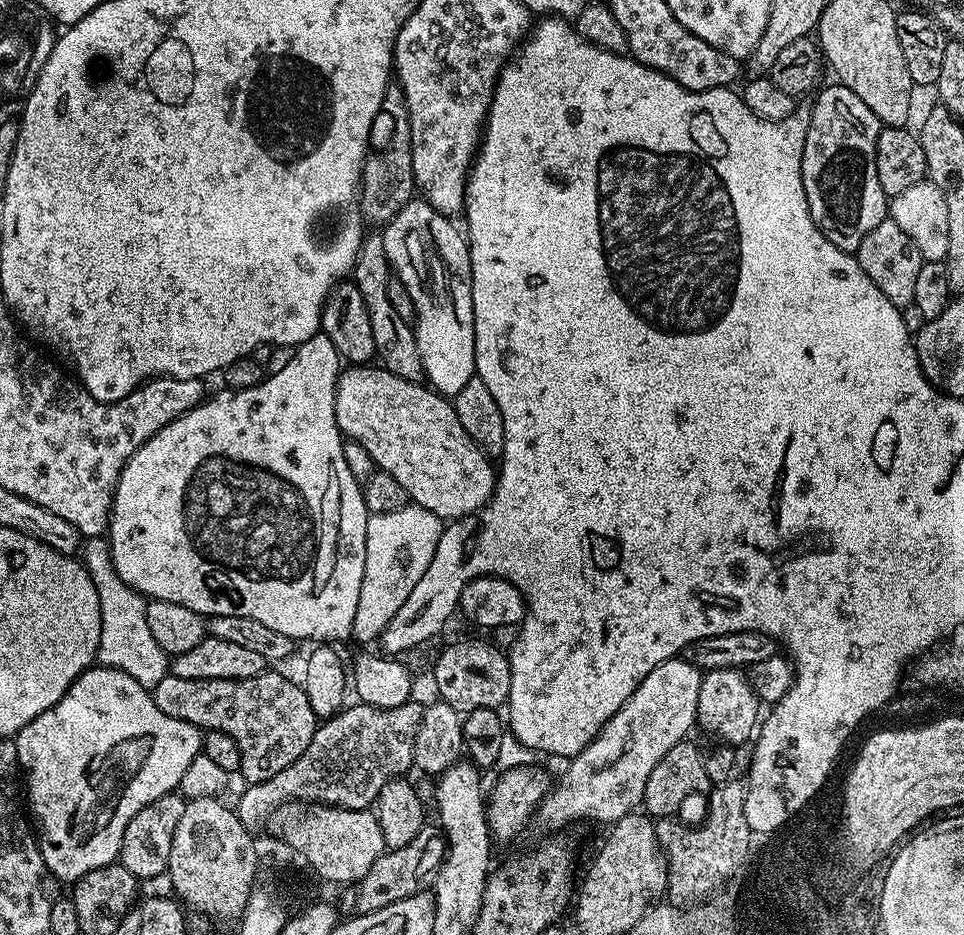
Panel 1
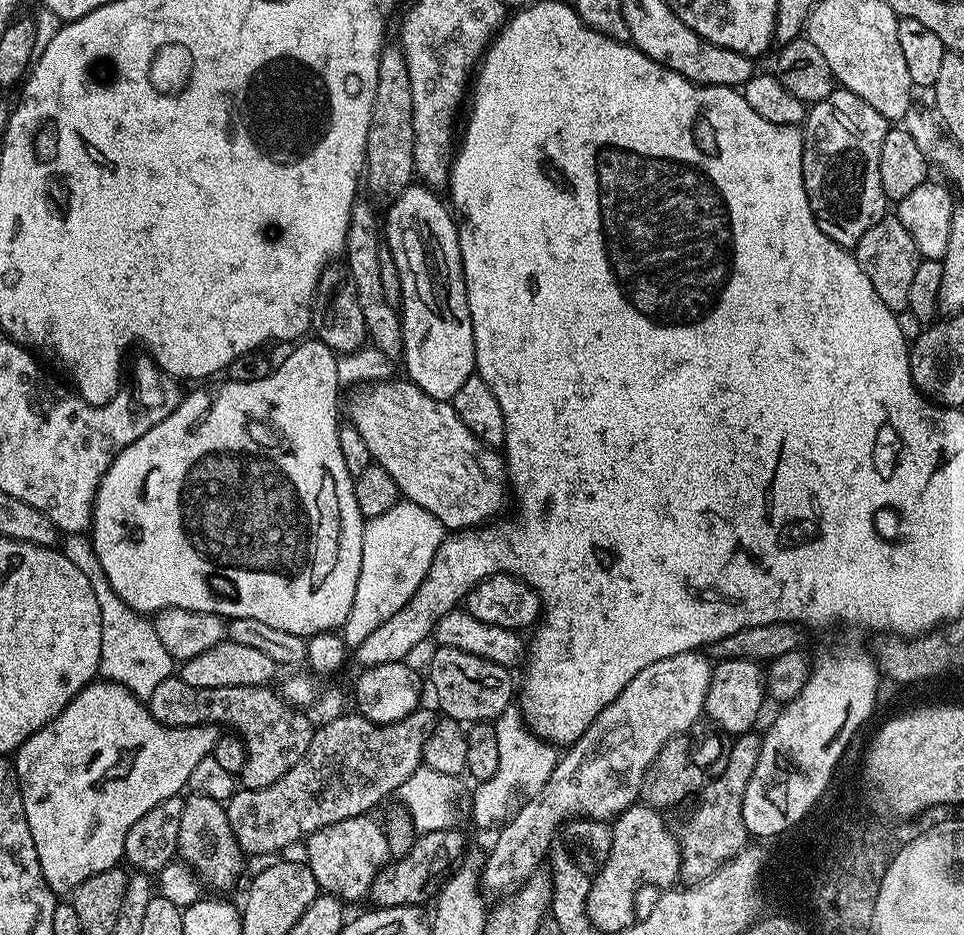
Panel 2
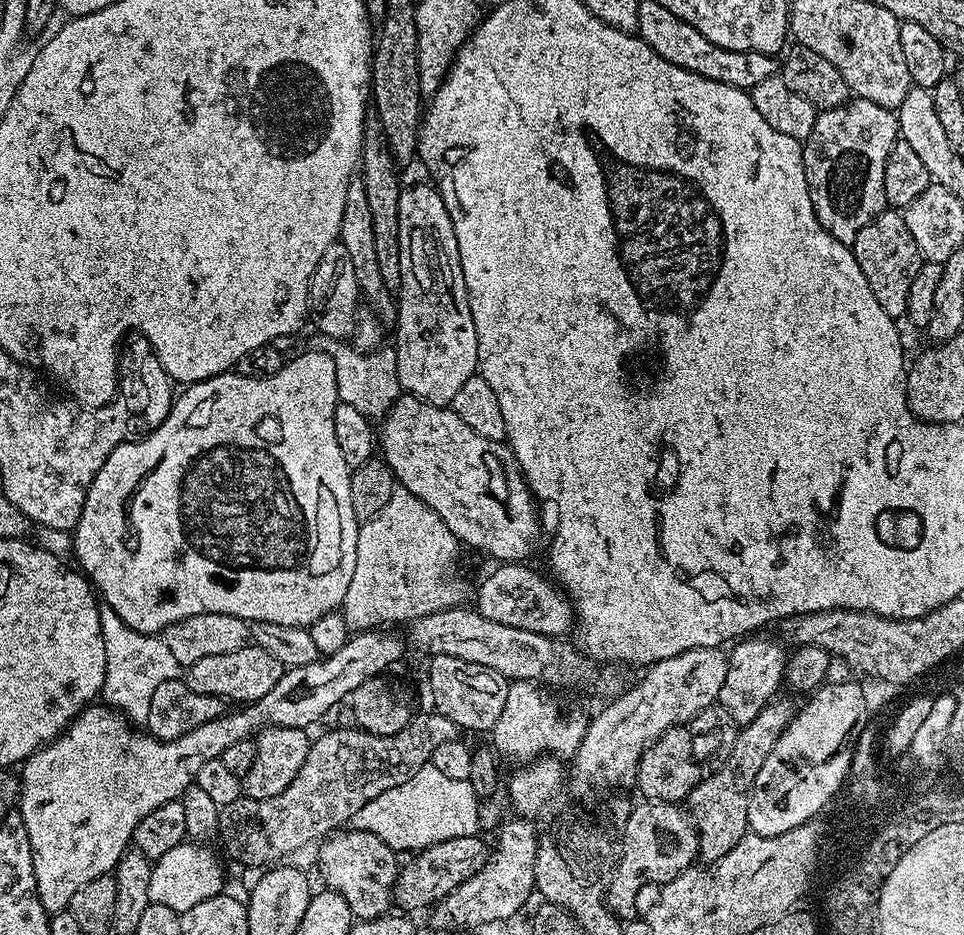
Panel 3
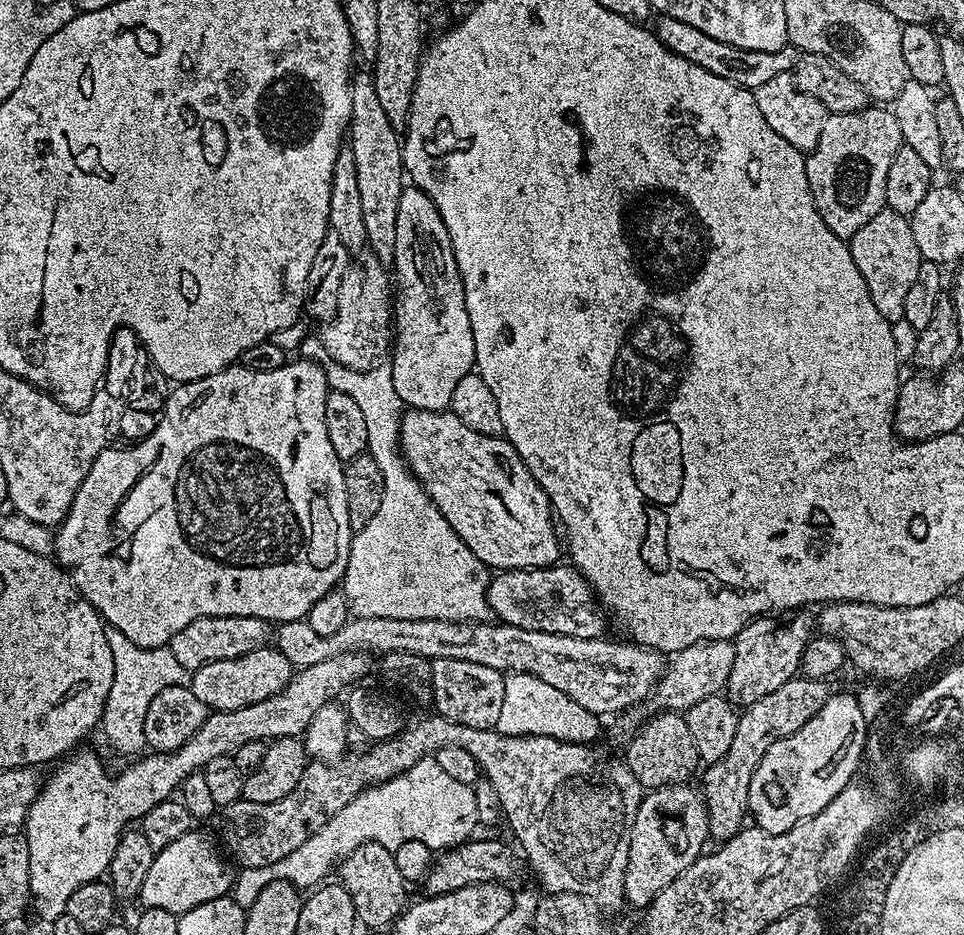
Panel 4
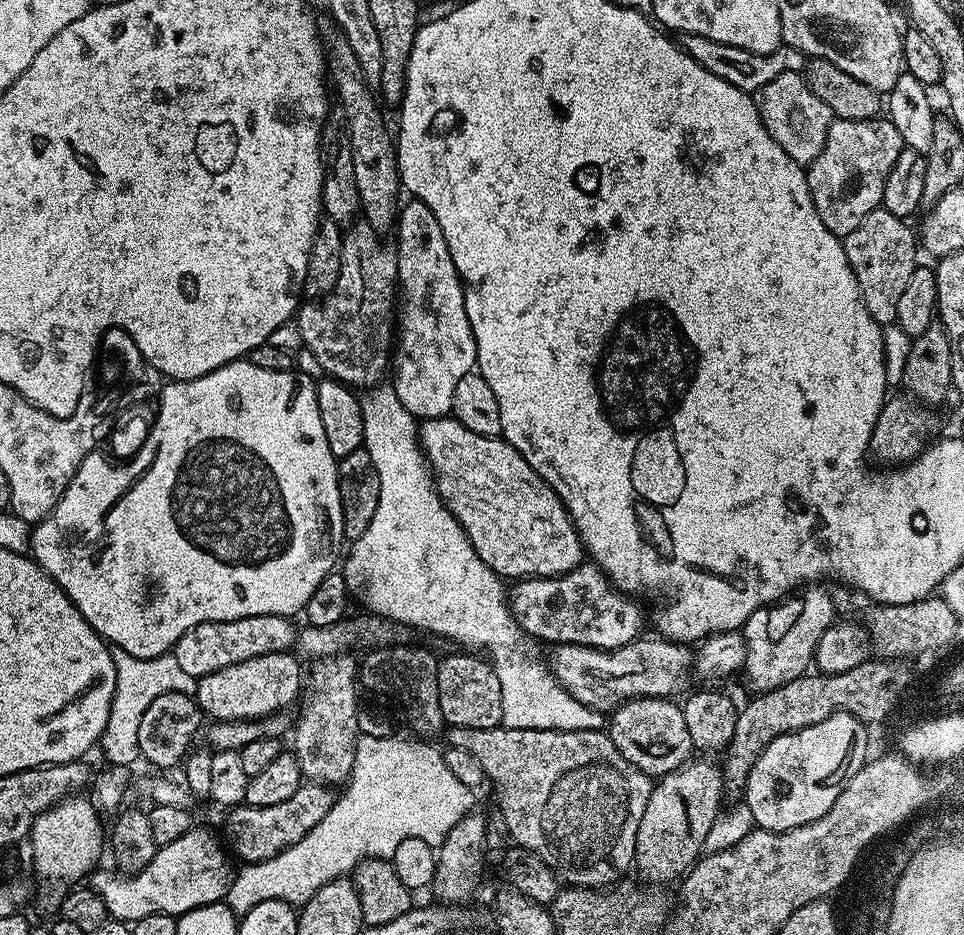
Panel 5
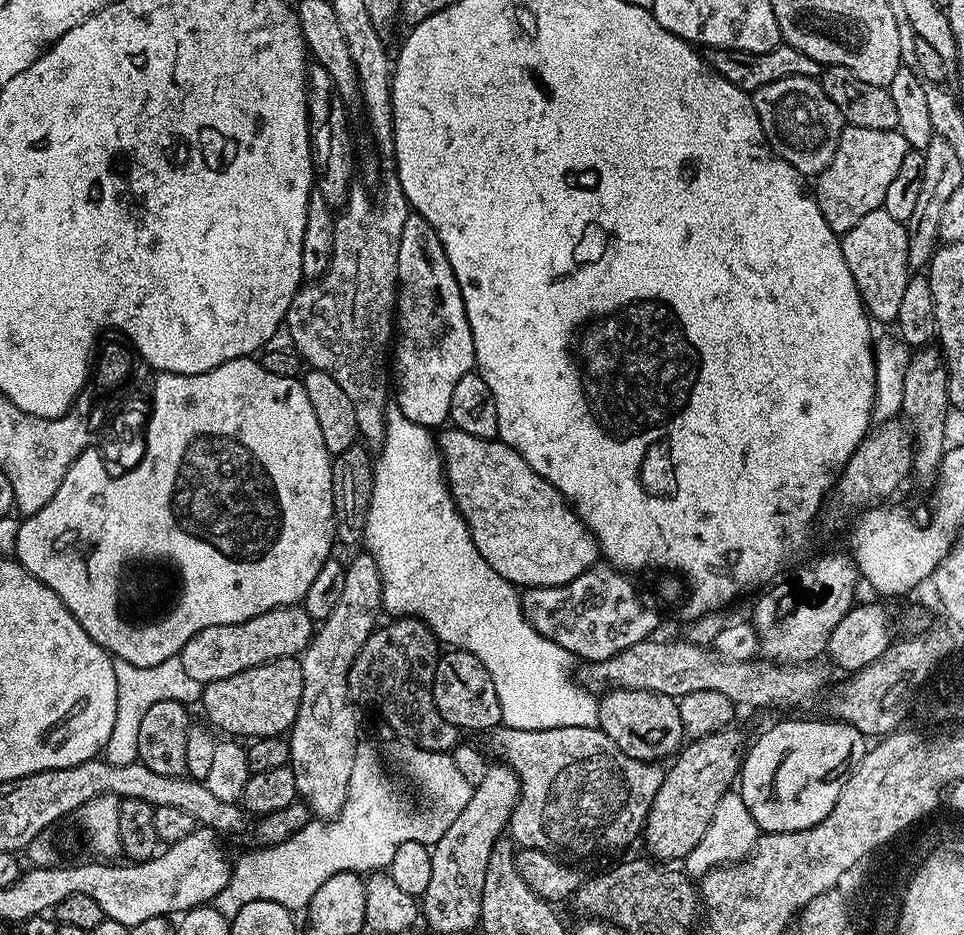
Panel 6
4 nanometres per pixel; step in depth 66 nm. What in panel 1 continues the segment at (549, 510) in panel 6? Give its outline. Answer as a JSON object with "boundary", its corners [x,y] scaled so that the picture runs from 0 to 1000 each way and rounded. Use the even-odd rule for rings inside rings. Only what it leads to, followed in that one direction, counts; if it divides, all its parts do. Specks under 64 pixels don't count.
{"boundary":[[[361,391],[354,397],[349,406],[349,453],[360,470],[371,473],[384,484],[384,490],[388,490],[393,504],[406,507],[416,518],[417,524],[421,524],[426,538],[434,540],[435,543],[446,545],[446,550],[456,553],[457,557],[479,556],[483,552],[497,548],[515,524],[516,502],[508,489],[490,472],[488,464],[483,464],[483,460],[479,460],[479,451],[475,451],[475,443],[470,429],[457,424],[455,419],[449,419],[447,414],[441,413],[439,410],[428,409],[422,406],[420,402],[411,402],[408,398],[401,398],[397,391]]]}

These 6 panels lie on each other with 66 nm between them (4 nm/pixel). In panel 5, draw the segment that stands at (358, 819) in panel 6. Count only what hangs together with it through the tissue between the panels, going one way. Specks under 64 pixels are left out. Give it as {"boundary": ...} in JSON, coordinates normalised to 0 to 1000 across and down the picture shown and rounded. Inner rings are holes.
{"boundary":[[[407,785],[398,788],[370,786],[365,828],[359,835],[356,844],[358,847],[345,855],[338,875],[334,875],[334,879],[330,879],[330,883],[326,883],[326,888],[322,888],[317,896],[313,896],[305,905],[293,909],[284,918],[276,918],[267,924],[253,924],[250,933],[248,929],[242,936],[234,966],[246,981],[252,981],[261,970],[278,961],[290,961],[304,969],[313,969],[343,941],[352,941],[368,934],[370,926],[378,920],[404,919],[418,897],[436,896],[446,904],[455,905],[463,892],[467,892],[467,888],[475,883],[477,876],[491,867],[491,844],[475,836],[475,831],[467,825],[467,819],[463,819],[461,805],[455,799],[452,801],[448,796],[410,789]]]}

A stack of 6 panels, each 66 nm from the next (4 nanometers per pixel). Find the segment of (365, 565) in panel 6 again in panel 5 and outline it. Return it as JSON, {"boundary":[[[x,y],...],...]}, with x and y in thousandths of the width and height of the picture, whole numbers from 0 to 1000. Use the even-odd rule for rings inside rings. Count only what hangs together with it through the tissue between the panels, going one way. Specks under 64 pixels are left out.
{"boundary":[[[365,699],[339,702],[323,711],[324,741],[321,742],[311,767],[305,770],[301,797],[311,820],[311,829],[316,835],[337,841],[356,840],[365,828],[372,784],[371,754],[369,755],[371,706],[367,703]]]}

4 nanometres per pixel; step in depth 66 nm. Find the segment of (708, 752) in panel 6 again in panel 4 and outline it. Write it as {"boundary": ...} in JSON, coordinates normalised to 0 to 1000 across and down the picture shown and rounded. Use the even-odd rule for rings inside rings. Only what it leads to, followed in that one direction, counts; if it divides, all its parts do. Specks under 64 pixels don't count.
{"boundary":[[[711,836],[675,844],[662,862],[658,888],[654,888],[654,913],[647,936],[647,961],[652,968],[671,972],[680,957],[731,910],[730,902],[737,898],[734,872],[729,850],[718,841]]]}

